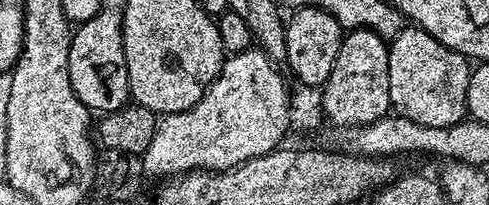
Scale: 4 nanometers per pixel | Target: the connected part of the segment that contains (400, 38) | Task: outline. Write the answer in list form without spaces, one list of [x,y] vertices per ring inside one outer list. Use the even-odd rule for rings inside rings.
[[[417,25],[403,26],[388,43],[388,85],[390,86],[390,106],[397,114],[408,117],[416,125],[429,127],[451,127],[467,118],[466,94],[472,70],[471,60],[466,56],[440,45],[436,37],[421,31]]]

